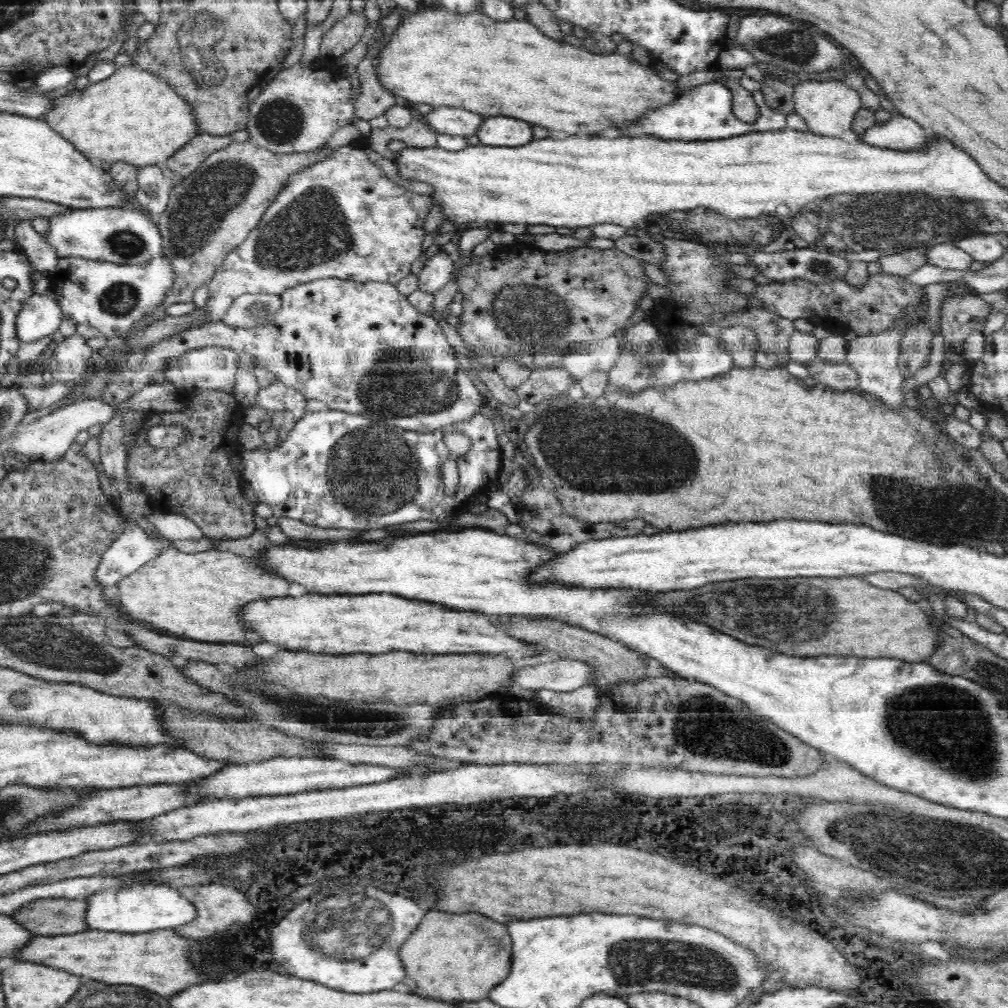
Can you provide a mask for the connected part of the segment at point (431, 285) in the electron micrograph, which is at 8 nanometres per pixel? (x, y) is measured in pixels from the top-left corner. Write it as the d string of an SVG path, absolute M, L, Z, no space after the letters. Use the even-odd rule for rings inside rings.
M444 251L430 256L417 274L417 289L436 294L452 276L452 258Z

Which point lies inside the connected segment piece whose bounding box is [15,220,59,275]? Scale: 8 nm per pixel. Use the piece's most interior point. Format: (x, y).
(37, 248)

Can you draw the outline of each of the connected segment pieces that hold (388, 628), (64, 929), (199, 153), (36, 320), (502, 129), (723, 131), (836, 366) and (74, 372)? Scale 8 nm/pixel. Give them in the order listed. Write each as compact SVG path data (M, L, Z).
M306 594L306 596L300 596L300 598L270 598L270 600L258 600L258 602L250 602L248 606L244 606L242 610L242 616L246 620L246 624L260 634L262 640L266 642L276 642L284 648L290 648L290 650L306 650L306 652L314 652L314 654L328 654L329 656L342 656L347 654L382 654L392 652L406 652L416 654L508 654L508 657L512 658L516 665L532 663L531 656L529 654L536 650L540 650L540 647L532 644L525 644L524 641L516 640L514 637L505 636L504 631L494 630L492 626L488 626L488 622L484 620L498 619L494 616L488 616L485 614L472 613L464 611L464 614L452 609L452 610L436 610L436 606L416 606L416 602L400 602L400 598L388 598L388 594L372 594L372 598L320 598L320 594Z
M72 898L38 899L20 907L20 912L12 913L11 918L24 923L35 934L45 937L76 934L88 930L86 914L88 902L85 899L72 900Z
M246 130L226 134L226 136L213 136L206 132L200 132L194 136L183 149L175 154L171 165L176 172L186 178L196 171L212 154L235 144L248 141L250 134Z
M33 294L27 298L17 320L17 335L24 344L36 342L44 336L55 334L58 336L62 311L52 295Z
M484 117L478 139L482 145L518 149L534 140L532 127L532 124L516 118Z
M719 82L692 87L688 93L676 98L670 106L661 106L657 110L648 112L635 124L645 132L641 136L654 136L666 140L714 140L740 136L740 134L770 133L787 129L787 116L768 109L763 92L752 92L752 97L754 103L758 105L758 110L760 110L760 116L756 118L754 124L746 124L732 114L730 87L719 84Z
M814 359L804 364L816 385L837 391L847 391L858 386L858 374L847 363L832 363Z
M76 333L66 338L58 337L57 347L51 358L54 382L69 384L85 374L88 360L94 352L85 340Z

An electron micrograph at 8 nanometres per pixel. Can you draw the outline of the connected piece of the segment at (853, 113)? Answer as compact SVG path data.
M834 79L826 80L826 82L806 80L793 87L795 113L804 118L810 133L820 137L850 137L852 124L862 108L862 98L856 90Z

